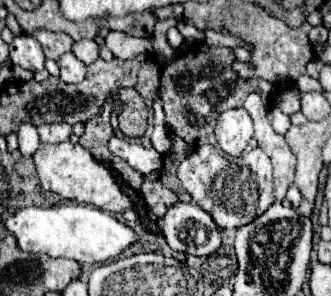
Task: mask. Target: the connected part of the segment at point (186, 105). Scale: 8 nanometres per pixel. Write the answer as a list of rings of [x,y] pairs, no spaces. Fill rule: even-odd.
[[[195,44],[193,50],[187,50],[173,64],[165,66],[165,70],[161,74],[161,88],[159,90],[161,90],[161,98],[163,98],[167,124],[191,148],[199,148],[203,144],[217,146],[217,140],[215,140],[217,116],[225,110],[241,108],[247,94],[257,92],[267,106],[271,104],[269,96],[273,98],[275,86],[269,84],[267,80],[261,80],[261,78],[241,80],[233,70],[233,62],[235,62],[235,54],[229,48]],[[227,58],[229,58],[229,64],[227,64]],[[221,64],[223,64],[223,68],[221,68]],[[219,82],[223,82],[223,86],[227,90],[227,96],[219,96]],[[229,84],[233,84],[235,88],[231,88]]]

